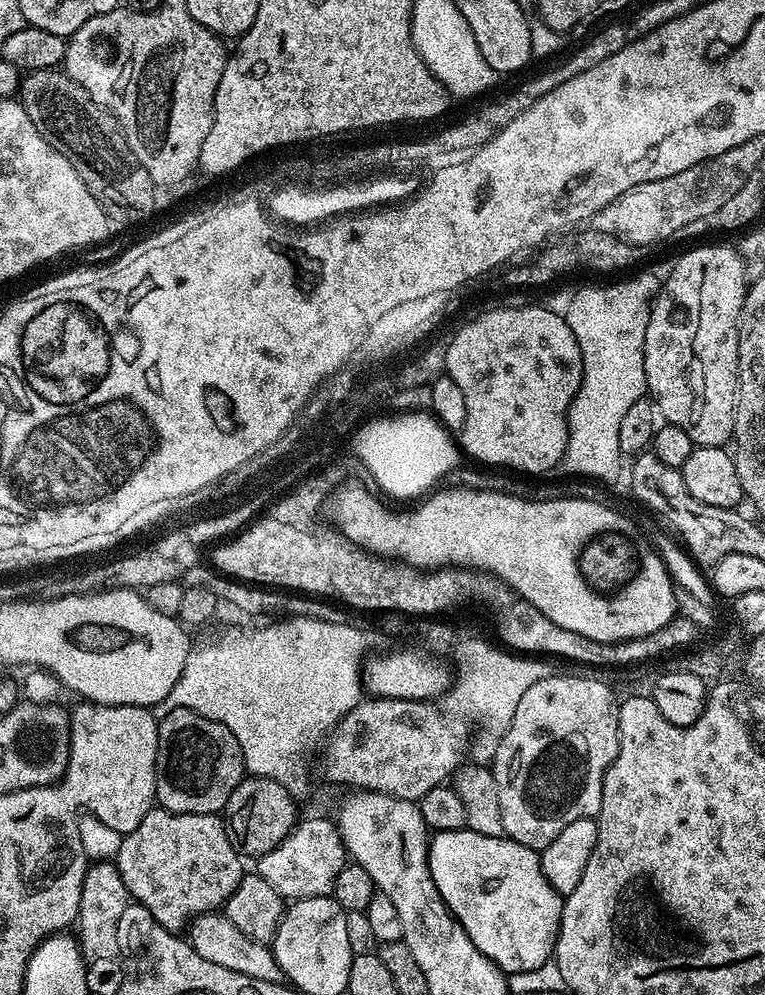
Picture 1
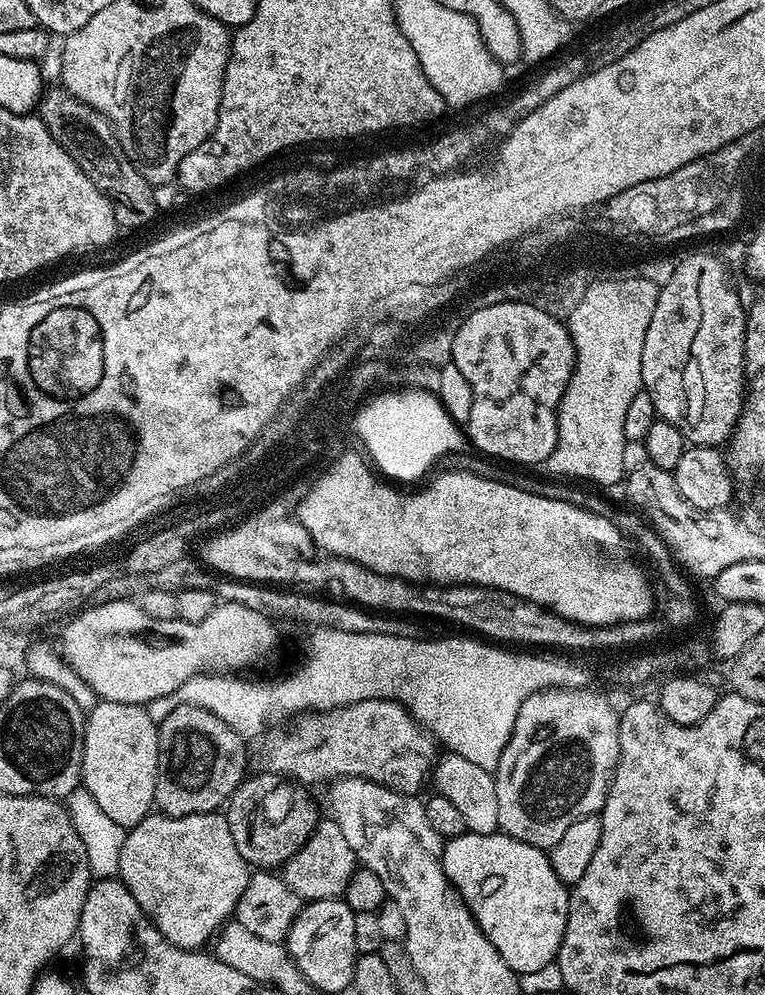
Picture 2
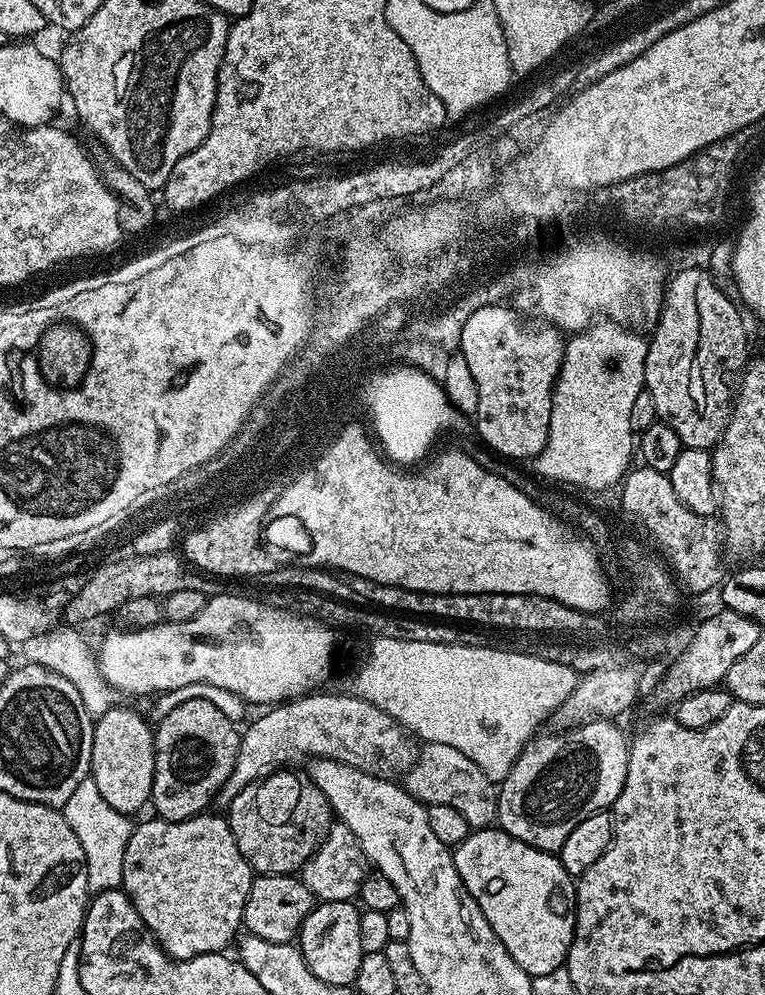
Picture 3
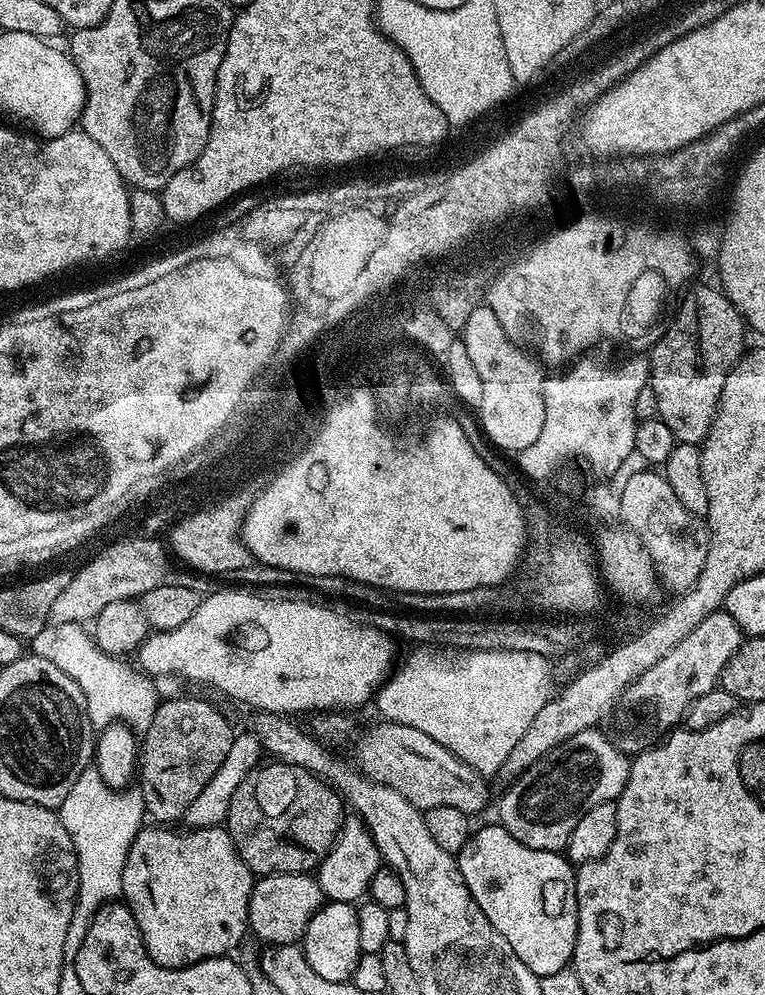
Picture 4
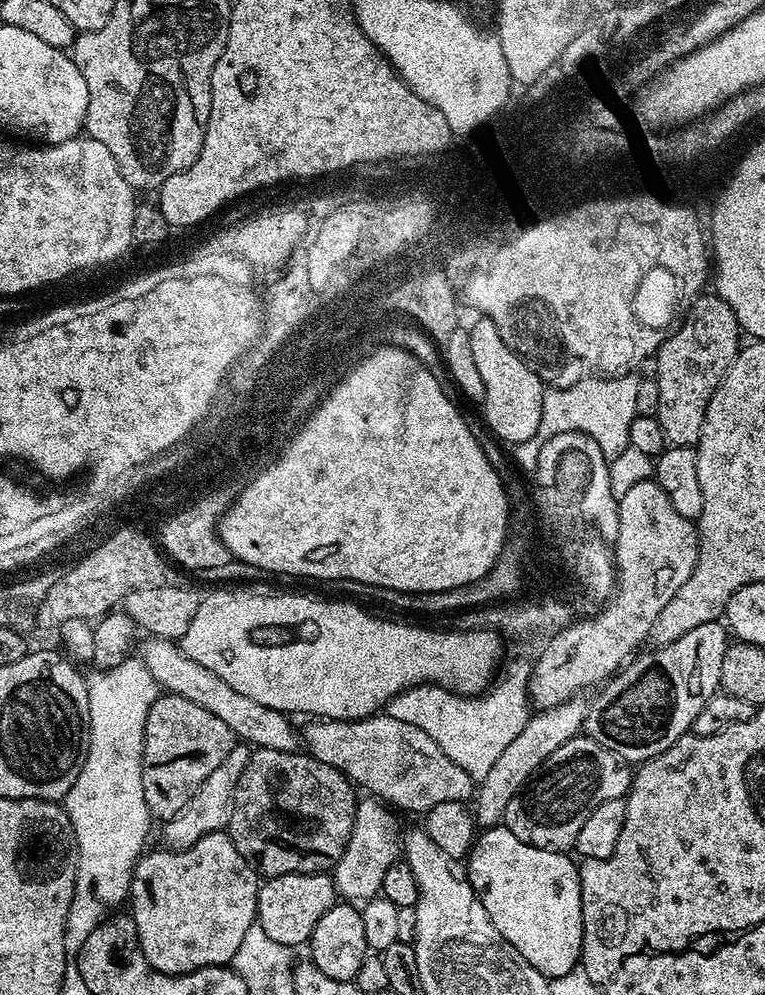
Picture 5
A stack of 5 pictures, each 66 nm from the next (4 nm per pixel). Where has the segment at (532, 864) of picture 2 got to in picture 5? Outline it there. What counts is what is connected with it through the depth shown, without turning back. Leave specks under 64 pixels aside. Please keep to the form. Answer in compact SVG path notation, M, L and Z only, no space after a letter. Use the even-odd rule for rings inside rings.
M503 826L483 829L475 837L472 851L466 857L466 871L476 897L486 906L486 914L490 914L490 922L538 970L543 976L553 977L570 974L580 964L580 951L584 927L582 926L582 894L580 893L580 869L577 861L564 852L551 852L538 846L530 846L522 842L522 838L514 838L510 830Z

